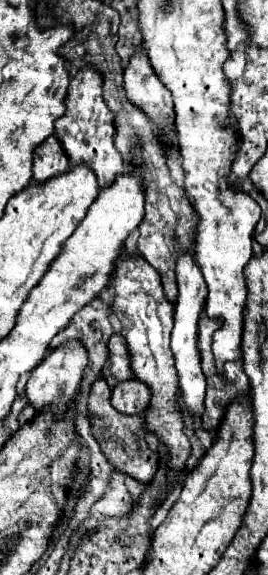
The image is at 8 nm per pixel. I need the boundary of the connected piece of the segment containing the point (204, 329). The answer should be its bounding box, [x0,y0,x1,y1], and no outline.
[198,312,248,430]

